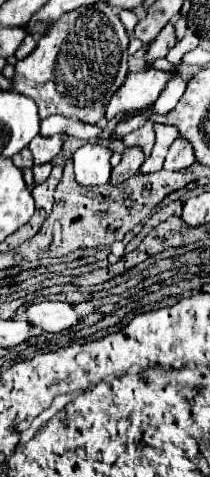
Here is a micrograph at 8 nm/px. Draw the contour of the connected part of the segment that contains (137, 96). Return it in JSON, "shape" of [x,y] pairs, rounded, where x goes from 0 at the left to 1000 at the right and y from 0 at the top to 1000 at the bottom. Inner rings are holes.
{"shape":[[[667,147],[667,151],[610,151],[600,172],[562,184],[543,205],[505,222],[505,252],[533,252],[552,239],[619,239],[638,231],[695,231],[743,214],[762,193],[790,184],[790,176],[848,159],[848,147],[829,151],[771,151],[771,147]]]}

